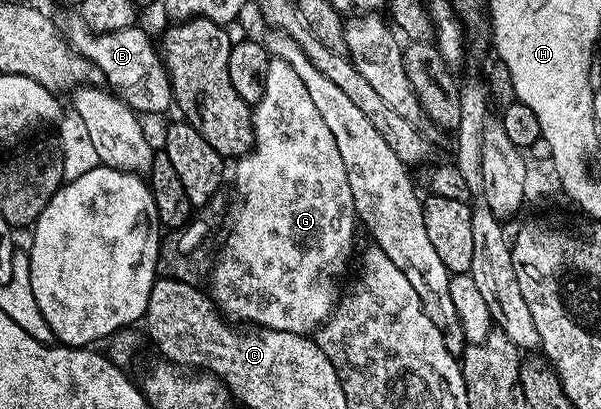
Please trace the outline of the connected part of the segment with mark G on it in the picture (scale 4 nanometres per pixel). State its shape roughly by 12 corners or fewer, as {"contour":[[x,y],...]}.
{"contour":[[272,58],[234,163],[210,297],[314,335],[353,195],[308,89]]}

